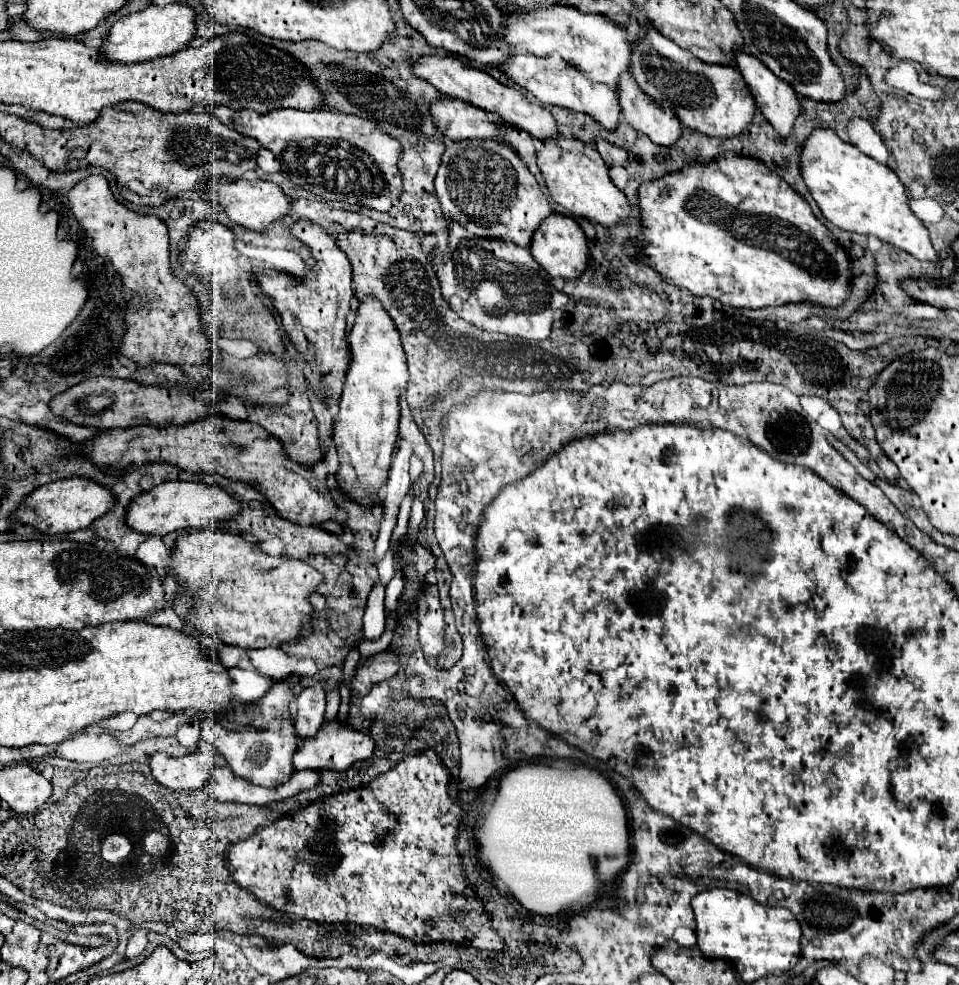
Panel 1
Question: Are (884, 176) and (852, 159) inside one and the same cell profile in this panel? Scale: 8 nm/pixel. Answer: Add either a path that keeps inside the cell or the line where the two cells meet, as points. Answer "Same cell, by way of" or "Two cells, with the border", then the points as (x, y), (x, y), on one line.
Same cell, by way of (875, 177)

